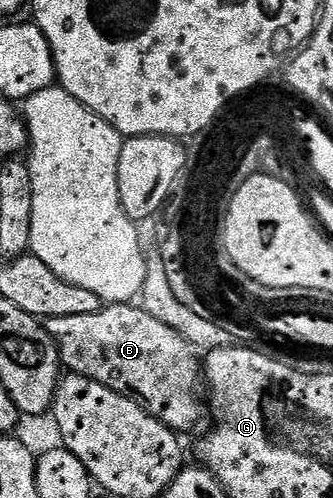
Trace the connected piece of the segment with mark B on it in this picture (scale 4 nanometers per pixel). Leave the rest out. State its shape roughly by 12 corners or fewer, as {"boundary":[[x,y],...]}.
{"boundary":[[138,303],[45,319],[58,359],[185,435],[204,365]]}

